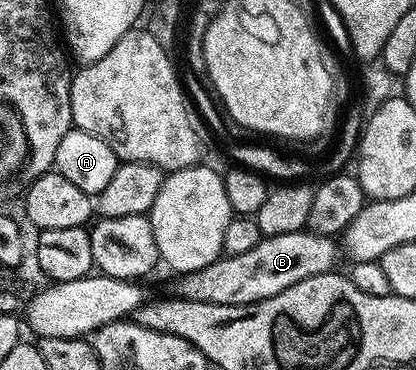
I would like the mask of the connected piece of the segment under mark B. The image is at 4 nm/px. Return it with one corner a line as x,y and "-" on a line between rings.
308,229
261,238
254,249
239,257
221,257
202,269
187,272
183,276
183,294
203,303
257,303
290,289
290,285
298,285
298,281
306,281
306,277
329,274
336,263
335,242
333,236
316,235

